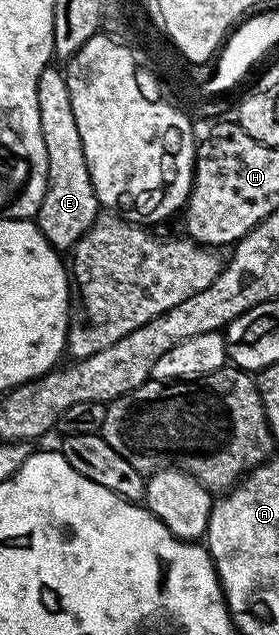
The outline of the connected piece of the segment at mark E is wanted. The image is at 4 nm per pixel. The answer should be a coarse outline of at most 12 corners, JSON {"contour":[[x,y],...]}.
{"contour":[[64,69],[39,76],[47,192],[35,219],[58,252],[99,216]]}

